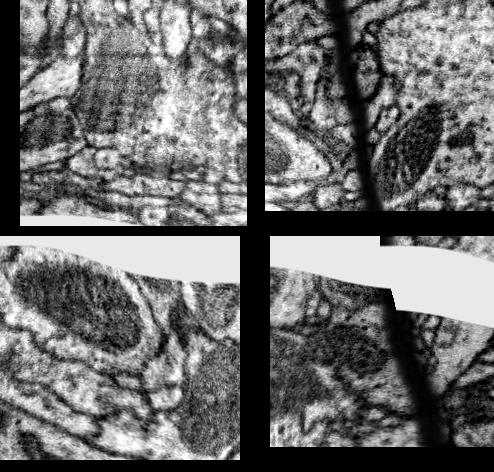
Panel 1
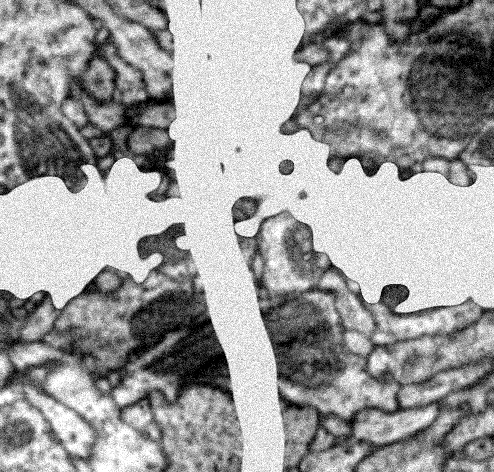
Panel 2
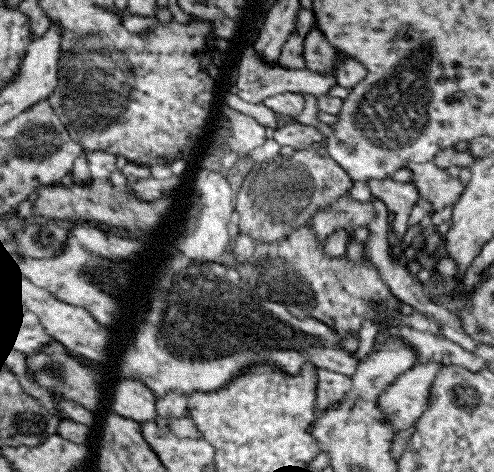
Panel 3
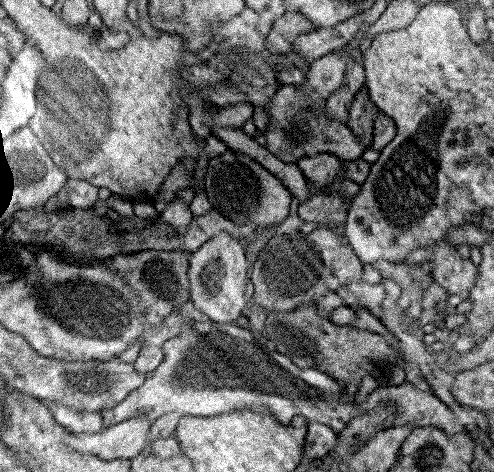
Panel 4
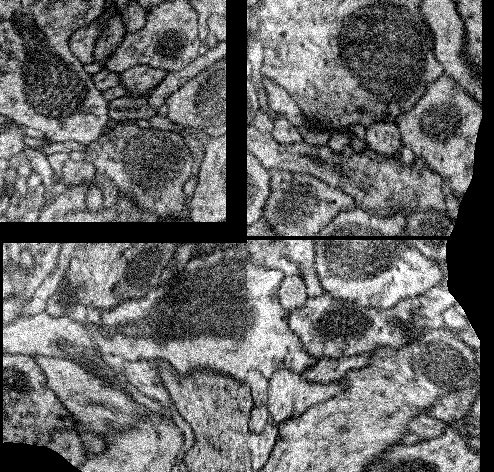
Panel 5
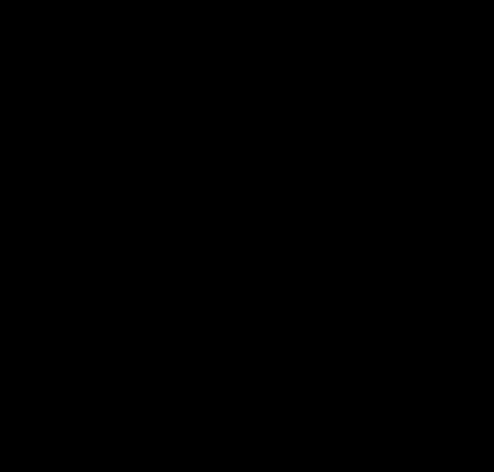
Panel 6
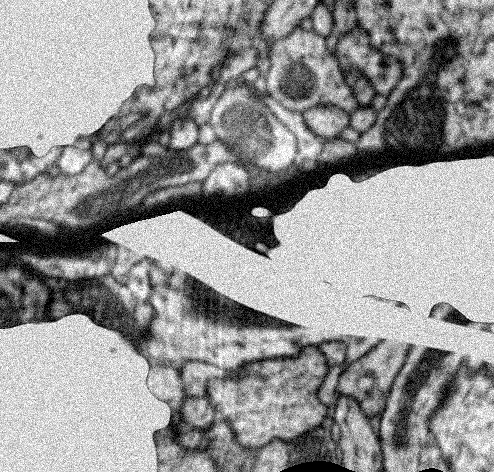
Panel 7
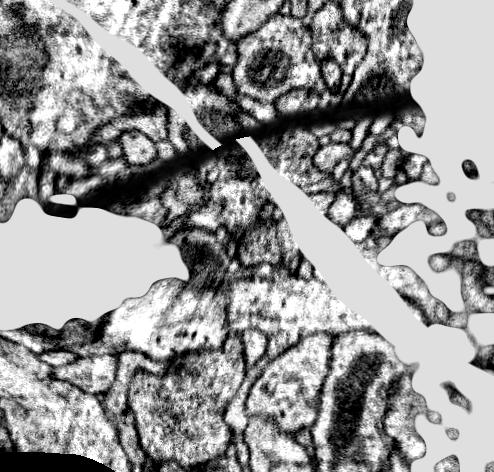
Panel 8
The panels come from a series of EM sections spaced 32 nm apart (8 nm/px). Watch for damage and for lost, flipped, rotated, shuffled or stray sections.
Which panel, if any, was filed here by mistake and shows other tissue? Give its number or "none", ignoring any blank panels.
none

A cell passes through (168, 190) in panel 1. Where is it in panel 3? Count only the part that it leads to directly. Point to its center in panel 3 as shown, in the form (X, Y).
(148, 189)

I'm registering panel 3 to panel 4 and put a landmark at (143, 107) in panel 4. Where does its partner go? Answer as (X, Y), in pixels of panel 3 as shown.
(167, 83)

